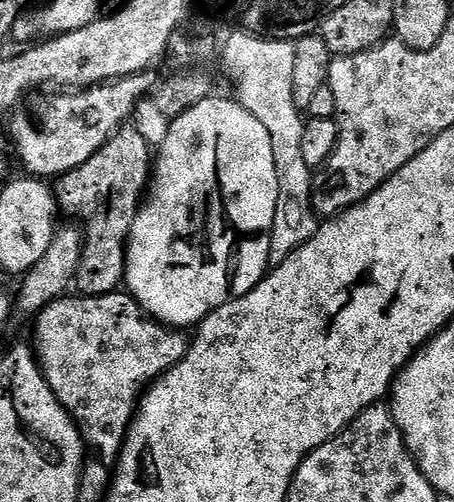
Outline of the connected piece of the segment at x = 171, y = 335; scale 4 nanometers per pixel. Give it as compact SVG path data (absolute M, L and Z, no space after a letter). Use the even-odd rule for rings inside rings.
M128 293L69 298L57 299L36 316L37 362L40 363L41 372L45 374L55 397L70 411L81 428L81 437L87 441L92 454L102 463L113 465L121 457L121 450L129 427L133 424L141 396L185 357L191 339L184 330L158 323Z

